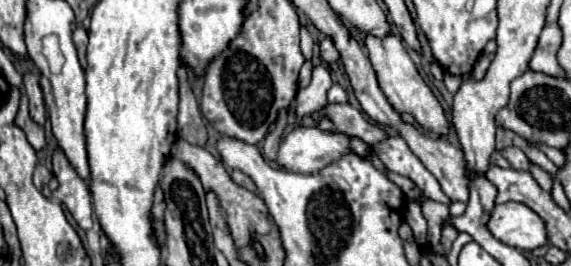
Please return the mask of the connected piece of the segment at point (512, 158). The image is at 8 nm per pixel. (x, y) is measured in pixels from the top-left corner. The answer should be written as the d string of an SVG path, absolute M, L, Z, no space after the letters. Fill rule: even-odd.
M504 148L502 150L502 156L510 162L510 166L512 168L516 168L516 170L528 170L530 168L530 160L526 158L526 154L520 150L520 148Z

